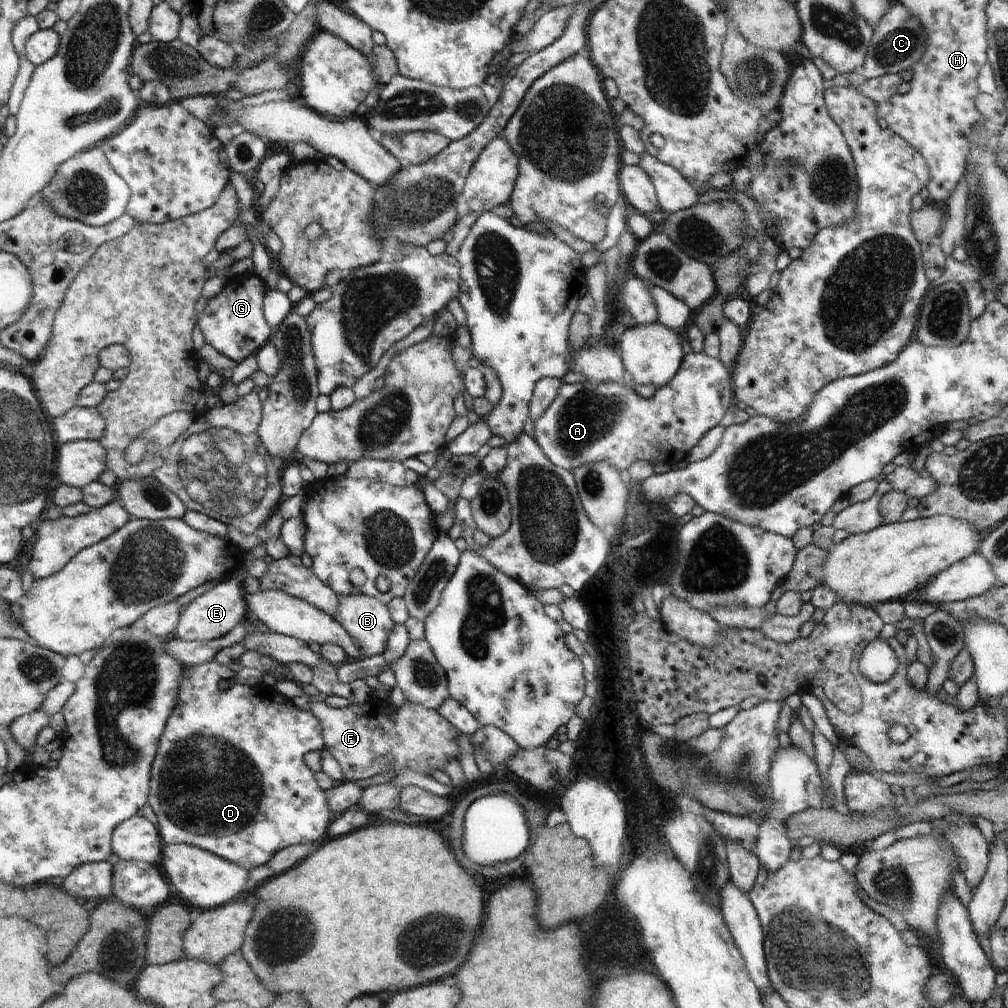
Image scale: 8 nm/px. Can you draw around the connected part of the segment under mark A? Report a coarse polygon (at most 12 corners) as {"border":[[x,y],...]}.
{"border":[[685,355],[652,398],[563,383],[538,447],[571,474],[688,459],[734,396],[720,358]]}

